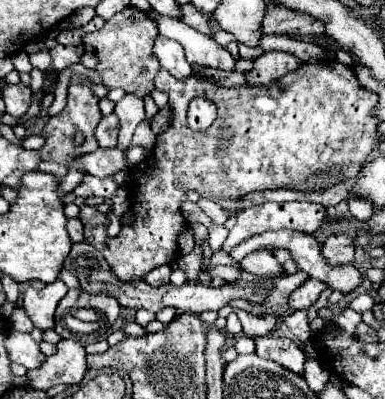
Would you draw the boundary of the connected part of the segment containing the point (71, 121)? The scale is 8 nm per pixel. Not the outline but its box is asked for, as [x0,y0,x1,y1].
[40,76,102,168]

